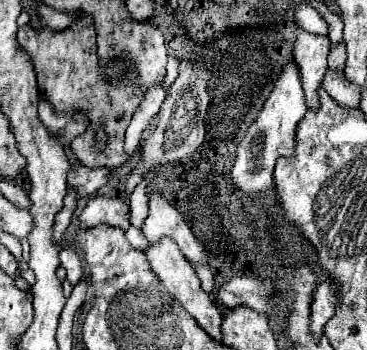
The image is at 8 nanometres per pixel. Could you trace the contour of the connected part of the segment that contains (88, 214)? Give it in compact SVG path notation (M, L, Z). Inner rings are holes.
M110 196L90 198L86 208L80 212L78 222L82 228L108 224L108 226L118 226L118 228L126 230L130 226L128 208L124 206L124 202L120 198L110 198Z

